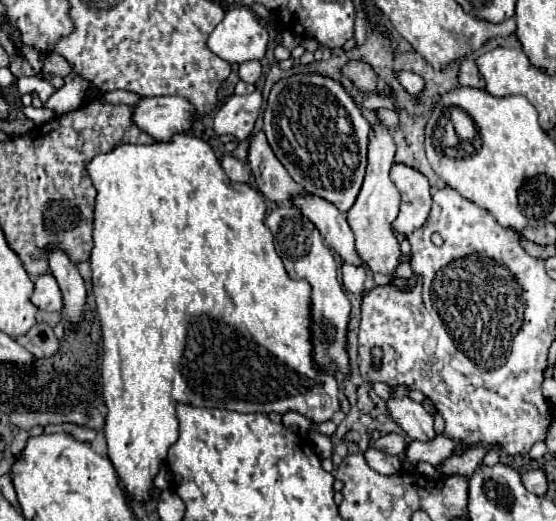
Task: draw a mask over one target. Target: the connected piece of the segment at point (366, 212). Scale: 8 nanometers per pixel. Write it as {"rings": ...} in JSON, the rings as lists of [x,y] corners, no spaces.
{"rings":[[[377,121],[371,127],[371,139],[369,139],[369,155],[367,155],[367,173],[365,173],[365,181],[363,187],[357,195],[355,205],[349,209],[347,213],[347,221],[351,231],[355,233],[355,249],[357,255],[361,257],[361,261],[365,263],[365,267],[373,273],[383,273],[389,275],[391,281],[389,285],[397,291],[409,291],[409,281],[403,277],[397,277],[395,271],[399,267],[399,259],[401,259],[401,249],[399,249],[399,241],[393,229],[393,221],[399,215],[399,205],[401,205],[401,197],[399,191],[395,187],[395,183],[389,177],[389,171],[395,163],[395,141],[389,133],[389,129],[383,127],[381,121]]]}

